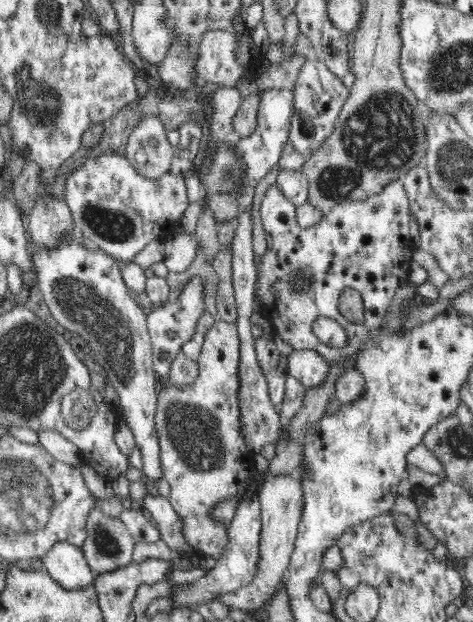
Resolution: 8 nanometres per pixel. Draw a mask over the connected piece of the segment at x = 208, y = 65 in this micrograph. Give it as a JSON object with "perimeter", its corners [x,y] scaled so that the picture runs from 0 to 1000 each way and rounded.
{"perimeter":[[[438,48],[421,71],[416,122],[433,132],[471,140],[497,140],[505,132],[505,103],[497,96],[497,53]]]}

